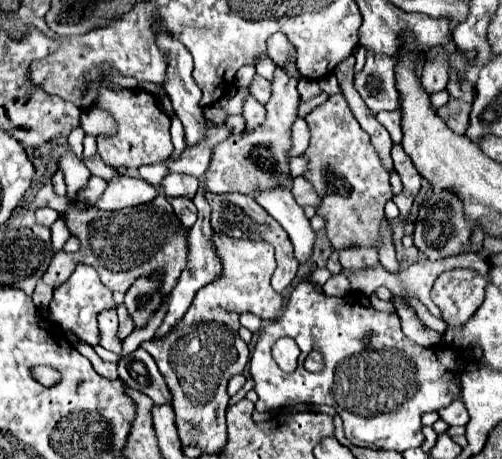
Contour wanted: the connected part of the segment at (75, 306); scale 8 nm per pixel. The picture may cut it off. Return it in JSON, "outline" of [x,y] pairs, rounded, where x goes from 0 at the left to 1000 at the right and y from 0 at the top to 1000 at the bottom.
{"outline":[[[171,575],[151,580],[143,601],[108,632],[108,649],[100,658],[104,697],[116,702],[124,715],[151,723],[167,745],[183,754],[199,749],[199,719],[195,719],[195,697],[191,697],[195,684],[207,675],[223,675],[223,671],[231,671],[223,632],[211,627],[199,610],[199,597],[183,580],[171,580]]]}

